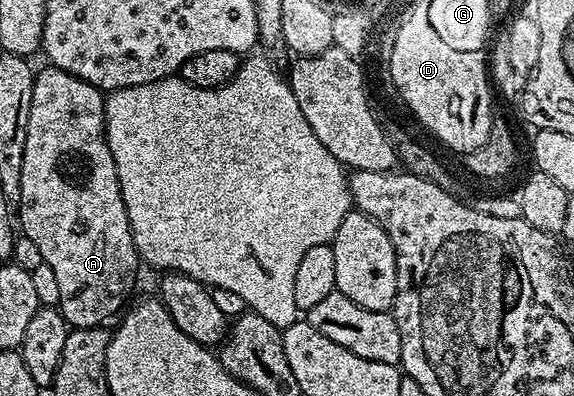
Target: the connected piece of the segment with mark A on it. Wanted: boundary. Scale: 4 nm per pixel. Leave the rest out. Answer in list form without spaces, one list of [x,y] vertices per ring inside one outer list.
[[[51,65],[45,66],[45,71],[35,72],[34,93],[30,101],[30,122],[26,124],[26,149],[22,152],[22,185],[19,197],[16,200],[18,225],[21,234],[29,237],[30,241],[41,250],[43,263],[54,270],[54,277],[58,284],[58,309],[63,313],[64,320],[71,328],[90,328],[101,326],[108,317],[112,316],[124,303],[133,285],[140,258],[134,245],[132,230],[129,225],[129,217],[126,213],[125,201],[120,188],[118,169],[114,165],[114,153],[110,151],[108,139],[104,135],[104,100],[105,92],[99,87],[90,85],[77,75],[63,71]]]

